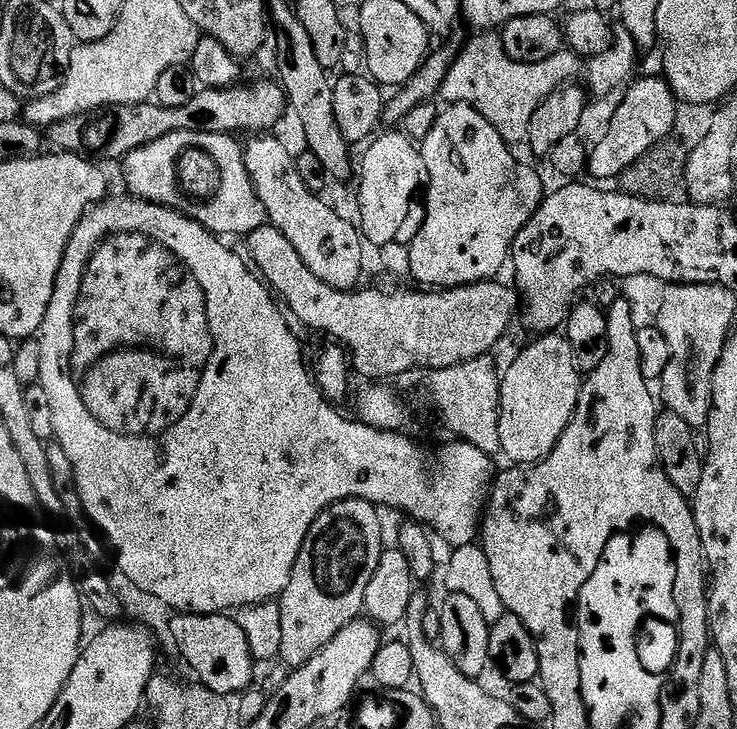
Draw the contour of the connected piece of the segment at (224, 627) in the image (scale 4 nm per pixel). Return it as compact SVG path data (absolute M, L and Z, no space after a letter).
M176 614L170 620L170 635L180 651L180 656L196 671L199 683L213 692L213 697L232 696L244 692L252 684L252 651L248 645L248 635L231 615L197 616Z

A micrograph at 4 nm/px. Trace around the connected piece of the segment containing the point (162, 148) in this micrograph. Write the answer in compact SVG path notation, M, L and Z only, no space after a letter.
M175 132L166 134L166 138L158 138L158 142L150 142L122 161L124 167L124 180L133 197L150 203L161 204L163 208L172 208L172 202L176 202L176 190L174 190L174 160L178 152L188 144L202 144L212 156L214 156L214 168L216 168L216 184L220 188L218 202L212 202L210 206L194 208L194 214L188 215L191 220L198 221L207 232L221 238L228 236L240 236L246 238L254 230L265 227L268 211L266 206L258 198L258 194L252 185L250 174L246 170L244 161L244 149L241 141L235 135L223 132Z

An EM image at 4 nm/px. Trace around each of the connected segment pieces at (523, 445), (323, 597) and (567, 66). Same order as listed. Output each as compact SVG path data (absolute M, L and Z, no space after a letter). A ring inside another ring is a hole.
M544 334L533 344L528 344L520 352L520 357L509 366L508 369L503 369L502 379L500 382L500 452L503 455L508 455L512 459L511 463L516 466L531 466L540 463L549 456L554 450L554 446L562 438L562 434L566 430L566 426L572 420L572 415L576 412L578 406L578 398L580 397L580 386L582 383L582 372L576 362L576 352L572 348L571 342L568 341L567 335L564 334Z
M343 500L332 504L310 526L308 537L294 562L292 577L278 603L282 614L282 646L279 659L285 660L289 669L300 668L310 658L314 658L332 639L364 612L366 586L378 570L380 555L386 551L384 532L380 529L380 516L377 505L369 500Z
M499 38L472 40L461 50L460 56L458 52L458 55L453 59L448 69L448 76L444 79L442 96L443 99L448 99L449 105L476 108L478 114L482 114L486 118L486 122L490 122L490 126L494 126L494 130L498 130L498 134L509 146L516 146L519 140L520 143L527 141L530 118L534 118L534 110L538 110L538 106L543 100L547 100L553 92L557 92L569 82L577 79L580 63L582 60L577 53L571 50L561 50L549 60L533 64L519 64L509 58L503 42Z

